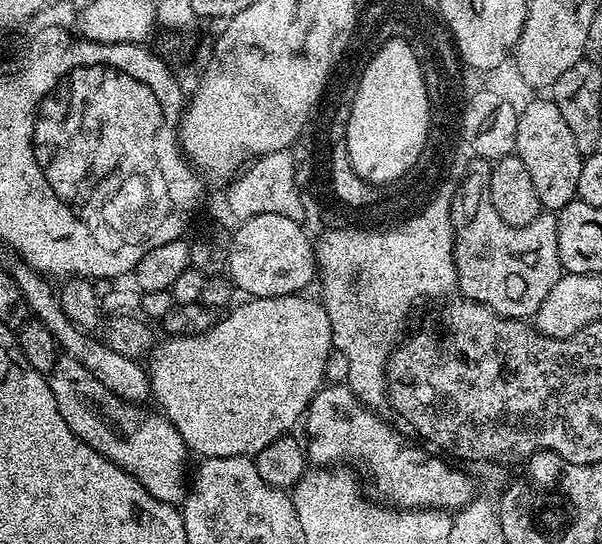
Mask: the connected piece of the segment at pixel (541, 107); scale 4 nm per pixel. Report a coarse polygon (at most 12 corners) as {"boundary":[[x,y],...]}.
{"boundary":[[550,98],[519,113],[515,154],[557,213],[585,156]]}

